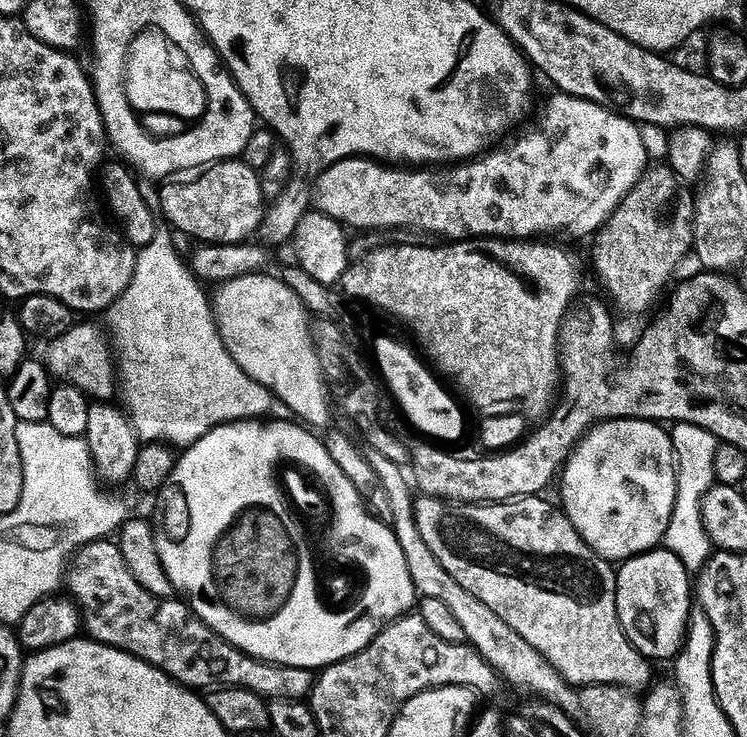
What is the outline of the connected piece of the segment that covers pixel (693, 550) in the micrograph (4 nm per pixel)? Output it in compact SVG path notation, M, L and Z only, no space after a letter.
M677 423L671 430L670 439L674 445L676 466L676 505L662 544L688 567L689 573L696 574L714 551L713 544L703 529L700 506L703 496L716 484L714 454L718 441L714 433L692 424Z

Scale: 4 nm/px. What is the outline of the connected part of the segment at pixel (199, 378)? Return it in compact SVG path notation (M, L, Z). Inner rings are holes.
M157 234L149 245L136 253L136 269L127 290L108 309L106 319L116 331L118 353L118 392L124 401L134 430L141 441L167 444L176 450L189 448L223 424L260 420L274 405L274 397L257 380L250 379L229 354L216 327L210 300L200 293L201 285L180 261L176 244L170 237Z

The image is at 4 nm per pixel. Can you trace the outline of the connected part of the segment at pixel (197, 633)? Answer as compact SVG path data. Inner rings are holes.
M111 539L95 540L93 544L86 544L72 557L66 569L66 592L80 609L82 628L87 639L130 654L159 672L165 672L171 680L197 693L204 694L217 688L241 688L250 690L269 702L307 701L316 685L313 669L270 664L266 660L258 659L257 656L246 654L238 650L238 646L226 642L226 638L222 638L210 626L206 626L206 622L202 622L202 618L198 618L183 599L163 600L150 594L150 590L142 590L142 586L138 586L138 581L134 579L134 574L130 574L126 558L122 558L119 543Z

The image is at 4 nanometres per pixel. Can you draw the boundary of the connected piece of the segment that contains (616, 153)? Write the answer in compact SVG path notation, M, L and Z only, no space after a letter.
M556 94L548 108L554 116L552 124L556 127L552 140L544 132L528 132L518 137L509 148L489 151L447 170L404 169L384 165L371 157L344 159L326 169L315 184L313 209L349 229L385 232L411 229L422 234L445 236L448 242L481 238L531 241L547 237L544 236L547 232L591 237L604 227L649 169L648 144L640 133L642 128L637 121L605 105L580 100L577 96Z

